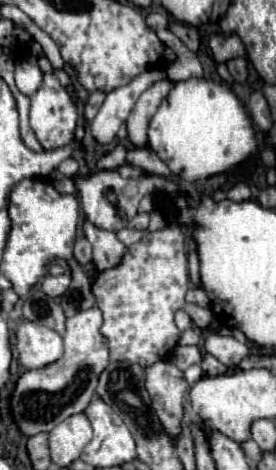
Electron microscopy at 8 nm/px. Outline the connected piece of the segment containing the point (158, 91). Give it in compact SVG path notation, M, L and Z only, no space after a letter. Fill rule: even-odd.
M165 78L165 80L157 80L153 86L149 86L149 90L145 90L141 94L141 98L137 100L137 104L133 106L129 120L127 120L127 134L129 140L137 146L143 148L147 146L147 128L149 128L149 120L151 116L157 112L157 106L163 102L163 98L169 94L169 90L173 88L173 80Z

